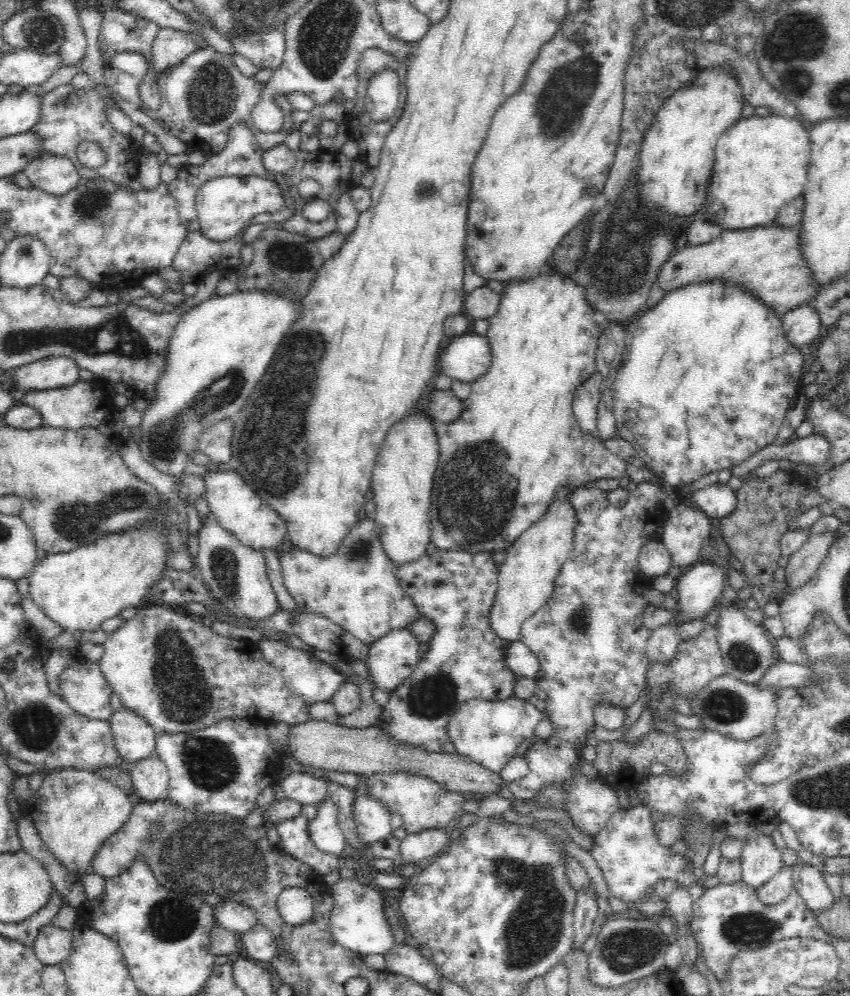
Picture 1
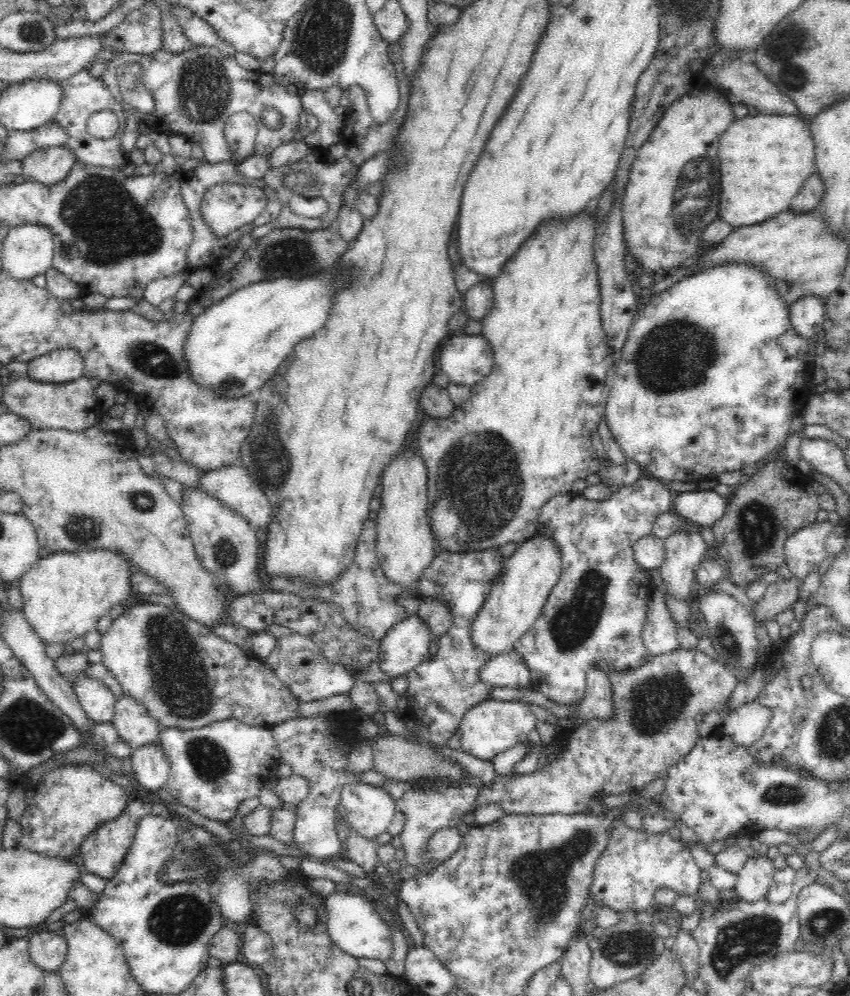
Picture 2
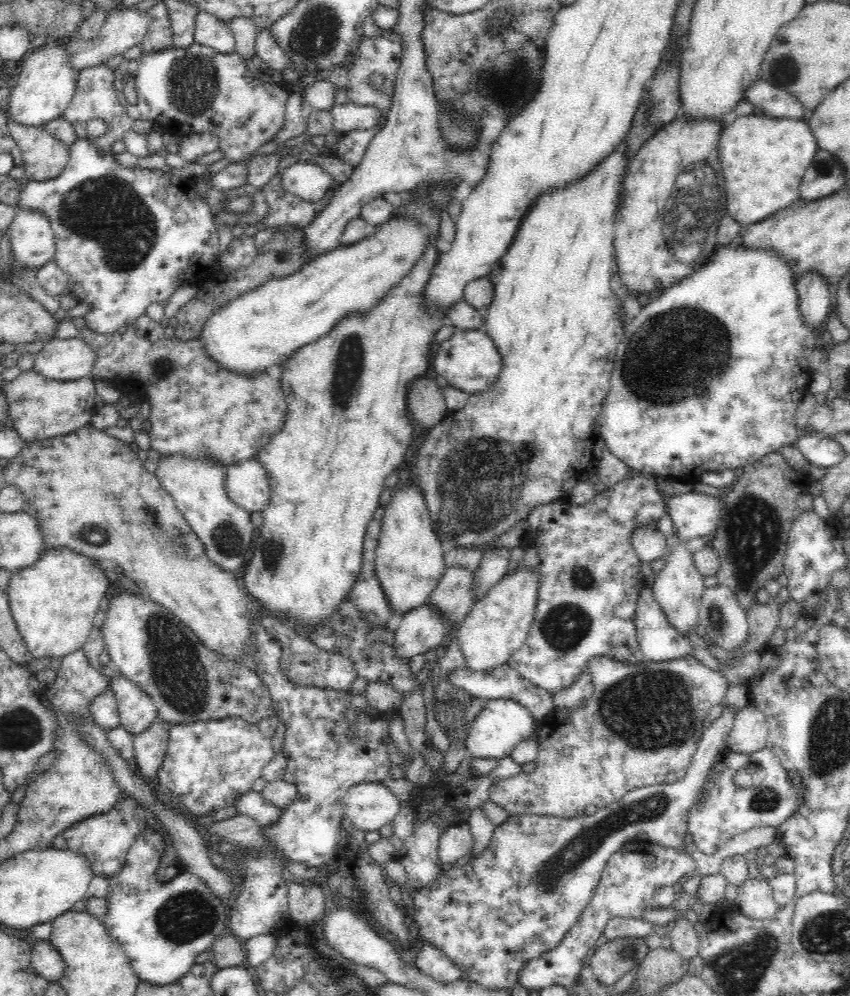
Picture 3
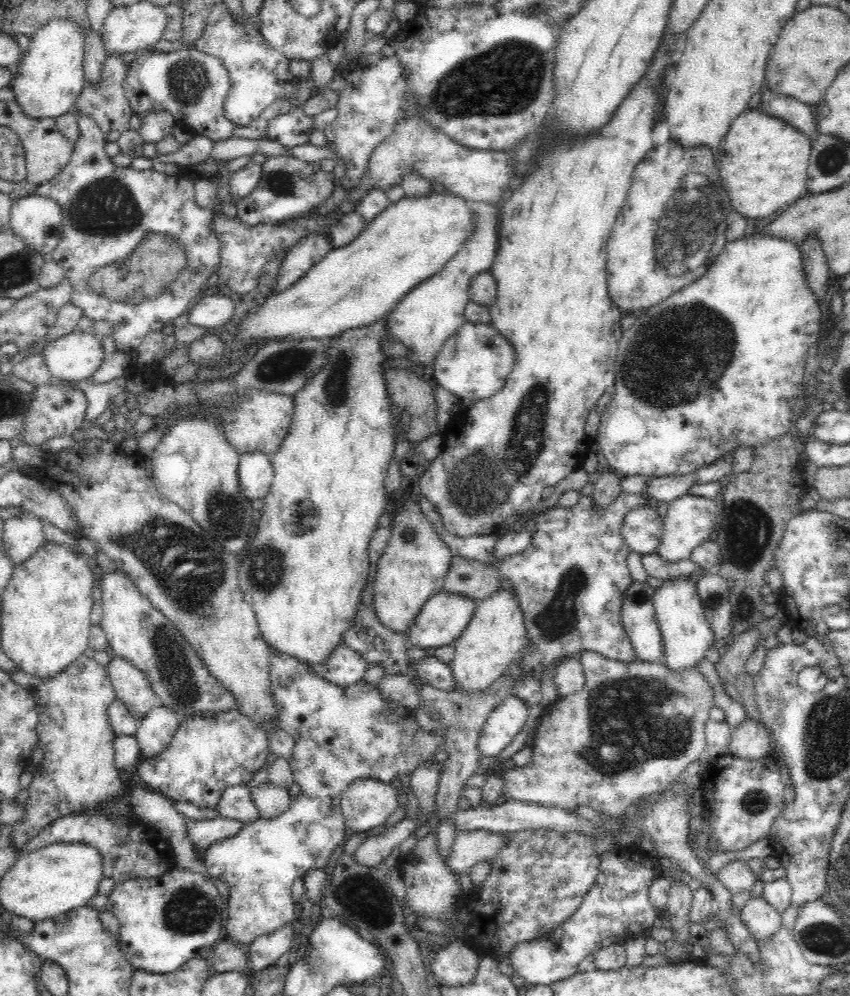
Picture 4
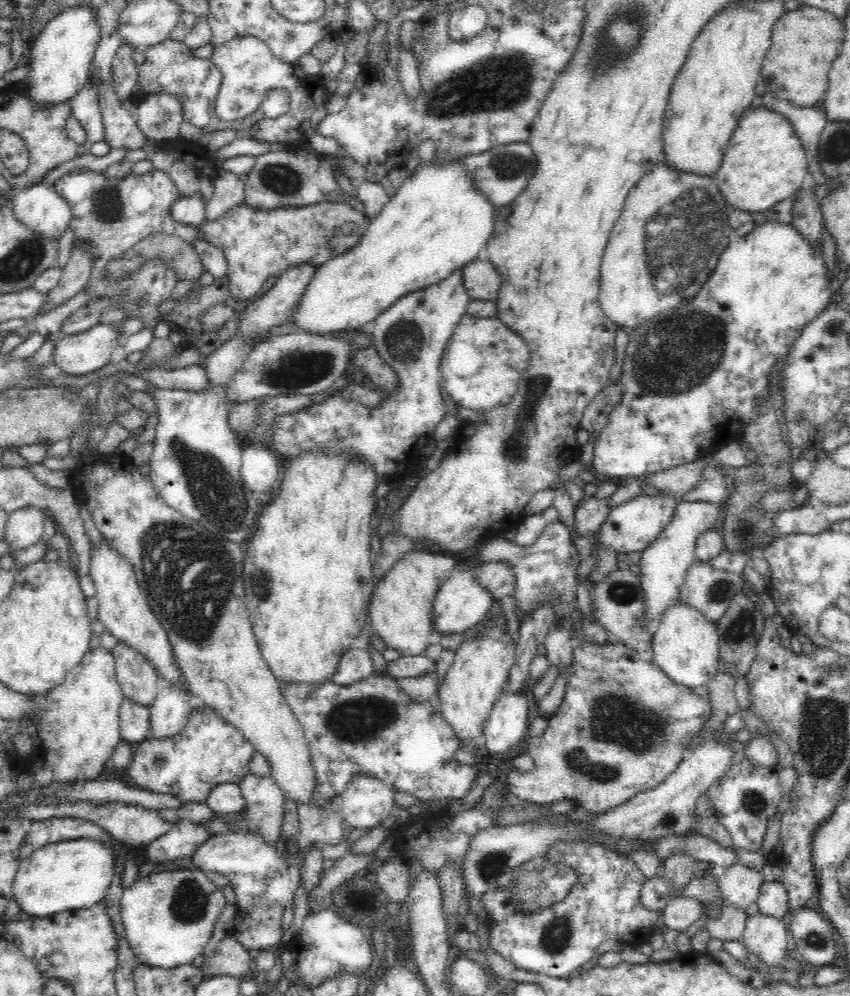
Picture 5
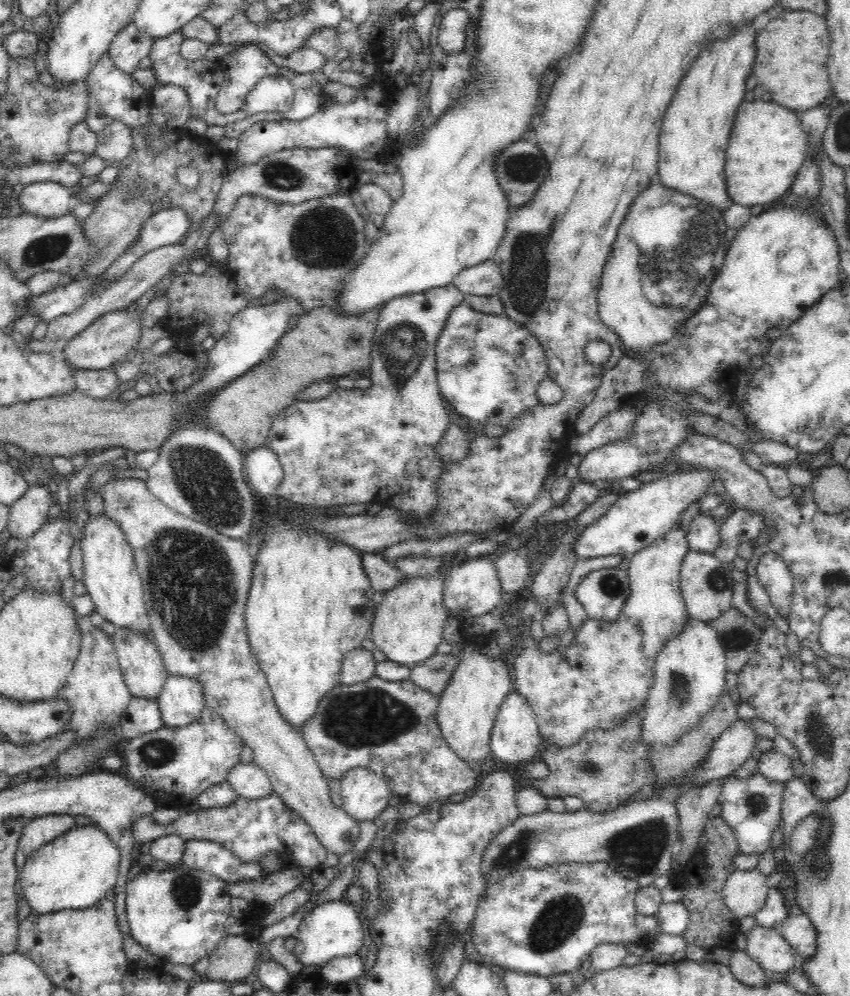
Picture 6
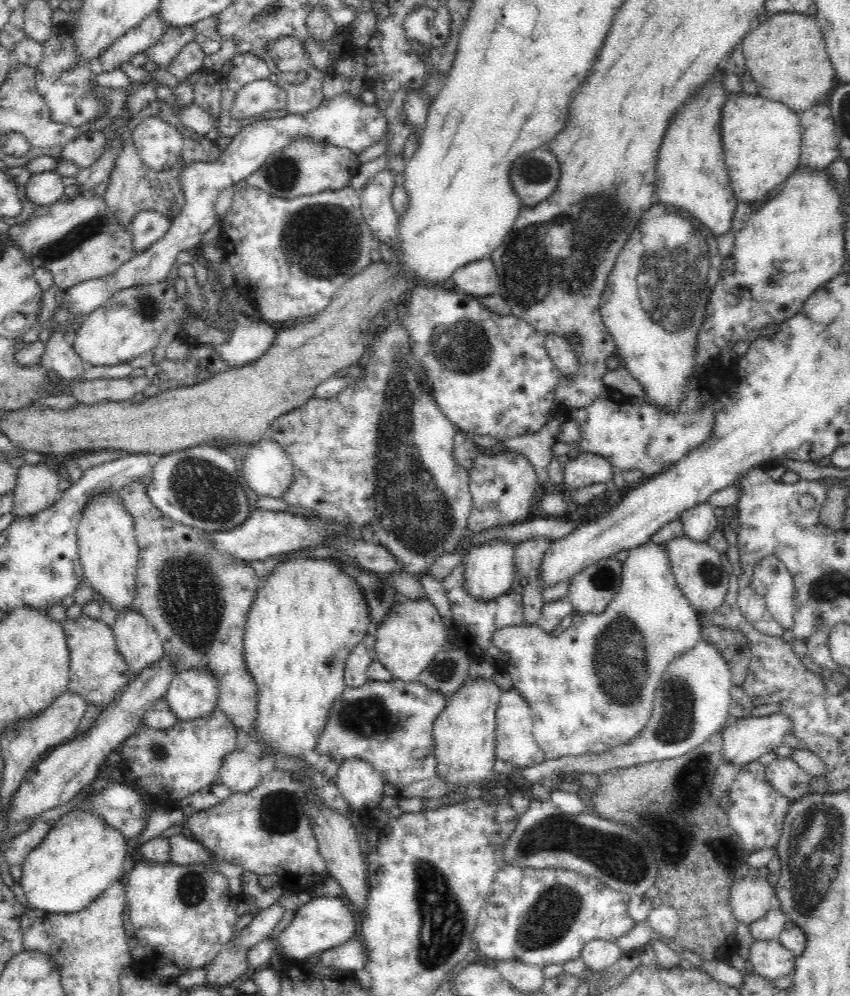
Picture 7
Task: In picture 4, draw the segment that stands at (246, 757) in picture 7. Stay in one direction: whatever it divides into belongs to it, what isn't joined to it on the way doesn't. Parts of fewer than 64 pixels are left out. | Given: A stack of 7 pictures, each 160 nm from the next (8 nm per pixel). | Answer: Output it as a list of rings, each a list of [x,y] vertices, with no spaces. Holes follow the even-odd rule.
[[[272,781],[260,784],[260,786],[249,786],[252,803],[258,809],[258,818],[273,819],[280,816],[292,801],[288,789],[276,786]]]

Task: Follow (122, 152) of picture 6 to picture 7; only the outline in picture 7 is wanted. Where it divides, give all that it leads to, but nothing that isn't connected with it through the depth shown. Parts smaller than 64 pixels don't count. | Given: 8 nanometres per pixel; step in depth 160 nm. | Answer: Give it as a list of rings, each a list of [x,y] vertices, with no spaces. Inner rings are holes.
[[[109,138],[107,141],[105,152],[100,156],[100,160],[90,168],[79,169],[74,176],[76,183],[73,186],[76,188],[76,193],[68,199],[68,202],[60,200],[58,203],[37,207],[28,221],[16,224],[9,229],[12,242],[25,254],[30,264],[34,268],[44,267],[52,273],[55,288],[65,290],[85,280],[111,275],[136,255],[129,226],[124,226],[118,221],[116,214],[109,210],[103,195],[95,194],[95,188],[101,182],[109,180],[114,162],[122,149],[122,141],[111,142]]]

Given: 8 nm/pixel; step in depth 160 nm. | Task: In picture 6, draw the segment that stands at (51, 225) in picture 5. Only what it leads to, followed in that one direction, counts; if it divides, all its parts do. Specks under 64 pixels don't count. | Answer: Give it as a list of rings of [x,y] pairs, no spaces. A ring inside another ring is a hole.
[[[44,180],[27,184],[20,193],[19,201],[24,212],[50,219],[71,212],[72,198],[71,188],[56,181]]]

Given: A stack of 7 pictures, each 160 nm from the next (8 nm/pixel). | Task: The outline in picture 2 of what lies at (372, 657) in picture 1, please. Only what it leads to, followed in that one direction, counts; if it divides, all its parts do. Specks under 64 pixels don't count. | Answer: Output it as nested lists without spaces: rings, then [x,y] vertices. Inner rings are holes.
[[[418,614],[400,621],[380,643],[380,666],[391,678],[405,675],[428,660],[428,649],[436,639]]]

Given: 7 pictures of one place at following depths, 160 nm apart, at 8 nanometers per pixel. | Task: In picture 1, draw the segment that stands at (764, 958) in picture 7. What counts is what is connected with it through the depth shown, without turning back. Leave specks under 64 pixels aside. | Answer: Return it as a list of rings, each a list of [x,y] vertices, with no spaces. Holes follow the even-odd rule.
[[[759,833],[751,837],[743,847],[739,861],[742,883],[756,890],[776,876],[783,867],[782,854],[774,846],[771,836]]]

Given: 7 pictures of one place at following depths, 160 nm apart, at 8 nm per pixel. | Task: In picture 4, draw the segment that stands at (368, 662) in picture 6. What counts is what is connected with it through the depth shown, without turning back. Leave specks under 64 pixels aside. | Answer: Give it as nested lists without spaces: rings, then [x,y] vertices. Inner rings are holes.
[[[340,644],[321,665],[312,665],[308,669],[328,682],[344,688],[362,680],[369,666],[361,654]]]

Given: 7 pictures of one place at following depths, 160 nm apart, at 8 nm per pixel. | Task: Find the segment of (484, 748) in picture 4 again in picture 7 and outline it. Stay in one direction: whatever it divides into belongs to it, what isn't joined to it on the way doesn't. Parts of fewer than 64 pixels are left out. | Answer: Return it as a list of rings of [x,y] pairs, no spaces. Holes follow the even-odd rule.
[[[514,688],[502,693],[495,715],[497,758],[512,762],[519,770],[533,764],[540,764],[545,759],[545,754],[533,737],[533,715],[528,702]]]

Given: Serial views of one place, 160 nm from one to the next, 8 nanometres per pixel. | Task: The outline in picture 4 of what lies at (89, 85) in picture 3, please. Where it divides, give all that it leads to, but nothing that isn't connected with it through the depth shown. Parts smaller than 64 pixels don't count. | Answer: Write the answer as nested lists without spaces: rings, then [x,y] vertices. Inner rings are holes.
[[[109,54],[102,67],[102,84],[100,84],[100,88],[85,88],[72,109],[72,114],[74,115],[76,113],[82,113],[94,118],[94,121],[96,121],[100,129],[104,132],[107,142],[114,142],[120,135],[130,130],[129,122],[133,111],[124,93],[127,66],[128,64],[122,59],[122,54]]]

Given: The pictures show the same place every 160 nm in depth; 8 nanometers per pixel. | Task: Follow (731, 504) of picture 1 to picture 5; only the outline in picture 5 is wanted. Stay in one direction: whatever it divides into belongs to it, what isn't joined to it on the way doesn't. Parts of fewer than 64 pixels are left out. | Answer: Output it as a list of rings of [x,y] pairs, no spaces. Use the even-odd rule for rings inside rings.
[[[682,501],[676,505],[674,516],[668,526],[659,534],[658,538],[648,544],[641,551],[641,560],[638,566],[641,569],[639,582],[644,593],[643,614],[641,622],[647,626],[647,630],[654,634],[655,628],[662,622],[661,618],[668,608],[676,606],[680,599],[680,588],[684,583],[688,568],[696,561],[695,544],[696,536],[708,528],[714,527],[720,511],[718,505],[704,501]]]

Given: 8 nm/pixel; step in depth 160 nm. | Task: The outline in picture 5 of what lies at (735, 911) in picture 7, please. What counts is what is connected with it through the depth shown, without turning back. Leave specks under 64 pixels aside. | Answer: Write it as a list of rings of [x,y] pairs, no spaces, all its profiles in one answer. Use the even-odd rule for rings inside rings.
[[[738,862],[720,871],[718,876],[723,900],[744,910],[757,902],[764,882],[761,871]]]

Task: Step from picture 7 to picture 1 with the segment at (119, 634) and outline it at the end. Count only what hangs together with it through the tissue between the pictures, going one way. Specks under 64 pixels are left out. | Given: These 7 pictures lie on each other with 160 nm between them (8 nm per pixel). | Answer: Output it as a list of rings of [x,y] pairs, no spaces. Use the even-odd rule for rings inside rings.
[[[122,706],[118,710],[113,711],[108,721],[111,726],[111,733],[113,734],[116,750],[126,761],[126,766],[138,762],[138,760],[144,760],[144,758],[148,758],[148,756],[152,756],[152,753],[155,751],[155,738],[157,734],[146,720]]]

